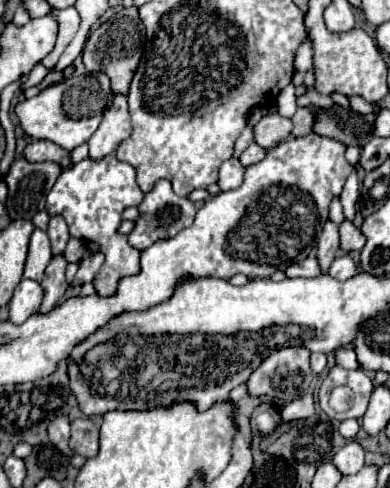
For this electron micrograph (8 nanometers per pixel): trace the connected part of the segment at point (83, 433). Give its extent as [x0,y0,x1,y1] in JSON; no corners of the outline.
[71,418,99,458]

